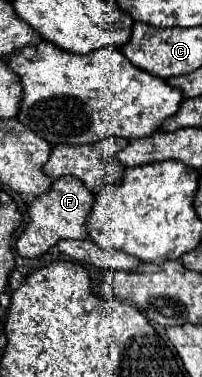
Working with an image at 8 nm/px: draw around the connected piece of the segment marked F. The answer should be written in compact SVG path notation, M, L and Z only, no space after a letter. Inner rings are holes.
M61 177L53 181L53 189L47 195L37 197L29 205L29 223L27 229L17 239L17 253L21 257L41 257L61 239L87 239L87 215L93 209L95 195L75 177Z

